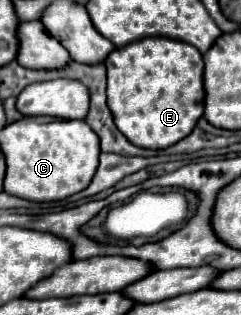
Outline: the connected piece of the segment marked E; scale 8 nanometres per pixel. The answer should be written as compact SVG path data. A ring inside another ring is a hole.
M144 38L116 48L106 58L108 108L118 130L136 146L162 150L186 138L204 112L202 54L172 38Z

